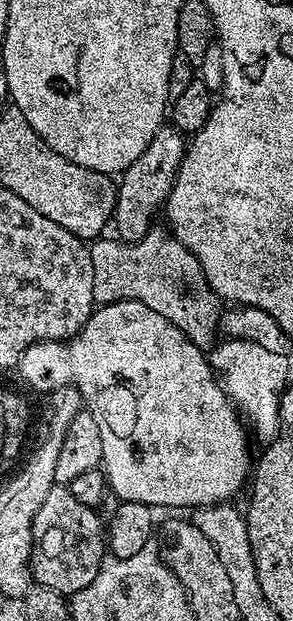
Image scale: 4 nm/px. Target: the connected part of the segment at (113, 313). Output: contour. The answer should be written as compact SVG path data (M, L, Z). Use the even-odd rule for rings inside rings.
M125 300L124 302L108 302L92 310L89 320L81 327L79 333L70 340L61 342L38 342L28 348L19 357L17 373L28 382L35 390L54 391L61 386L72 385L83 397L83 405L91 411L91 415L97 420L97 428L101 428L101 448L103 449L103 460L101 469L107 475L109 489L117 494L120 502L140 502L152 508L158 506L217 506L226 503L239 489L244 489L249 475L253 470L253 454L247 447L248 427L241 421L241 415L235 409L230 398L223 391L222 385L211 368L211 363L205 357L200 347L188 340L185 332L177 328L177 324L169 324L165 316L153 312L153 308L145 308L137 300Z

